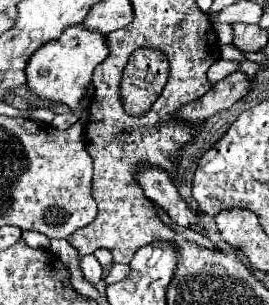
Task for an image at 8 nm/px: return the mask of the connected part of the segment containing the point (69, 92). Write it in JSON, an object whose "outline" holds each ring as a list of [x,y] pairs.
{"outline":[[[82,23],[72,25],[72,27],[64,29],[64,33],[58,41],[50,41],[50,45],[44,45],[42,49],[38,49],[30,57],[30,61],[24,69],[28,89],[36,97],[44,99],[50,105],[56,105],[56,103],[70,105],[72,111],[78,115],[80,113],[80,101],[84,99],[86,89],[92,81],[92,71],[106,57],[108,57],[108,47],[106,47],[104,35],[88,31]]]}

